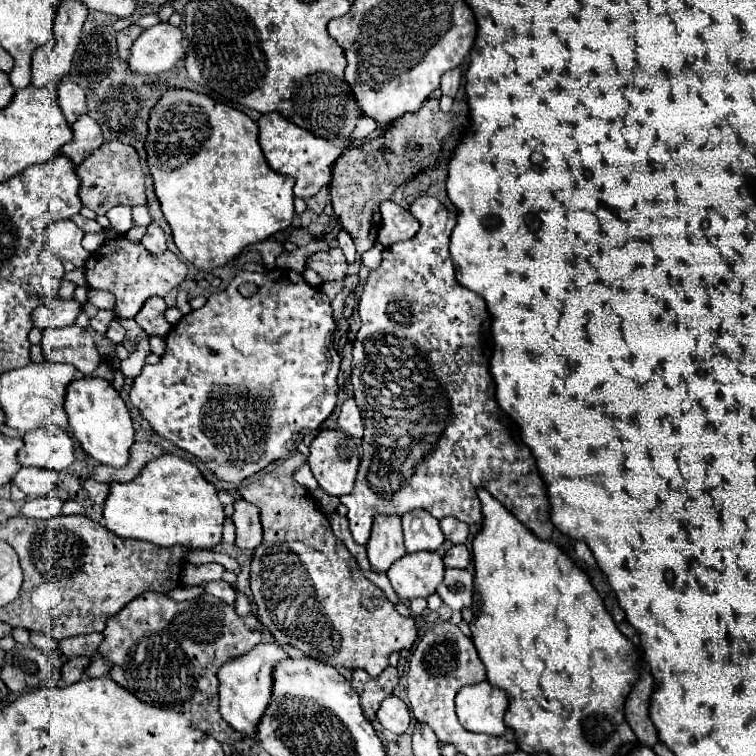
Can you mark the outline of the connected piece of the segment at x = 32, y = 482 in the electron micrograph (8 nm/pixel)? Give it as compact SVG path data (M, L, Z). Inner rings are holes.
M21 467L13 477L13 483L27 497L45 497L45 495L49 495L55 481L57 481L55 471L37 469L37 467Z

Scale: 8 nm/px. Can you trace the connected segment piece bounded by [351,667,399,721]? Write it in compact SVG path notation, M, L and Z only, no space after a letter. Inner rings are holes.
M385 667L385 671L379 677L369 677L363 669L353 671L351 687L357 691L361 697L361 709L367 719L375 719L375 713L381 705L381 701L393 693L393 687L397 685L397 669L395 667Z

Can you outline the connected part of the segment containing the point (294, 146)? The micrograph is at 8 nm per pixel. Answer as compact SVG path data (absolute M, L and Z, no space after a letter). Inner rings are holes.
M279 113L261 115L257 125L259 125L259 145L263 149L263 155L269 163L269 167L273 167L273 171L277 171L281 175L289 175L295 179L295 195L297 197L309 199L309 197L317 195L323 189L323 185L329 183L331 165L345 151L343 143L319 139L319 137L311 135L309 131L289 123Z

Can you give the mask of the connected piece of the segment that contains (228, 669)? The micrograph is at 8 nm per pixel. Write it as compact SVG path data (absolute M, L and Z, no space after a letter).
M259 643L251 651L241 657L229 659L217 671L219 679L219 709L223 719L237 731L255 735L255 725L259 723L269 697L271 697L271 671L273 663L279 659L287 659L289 655L275 643Z

